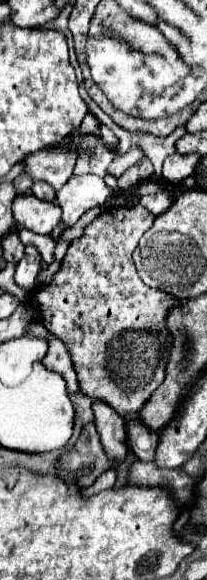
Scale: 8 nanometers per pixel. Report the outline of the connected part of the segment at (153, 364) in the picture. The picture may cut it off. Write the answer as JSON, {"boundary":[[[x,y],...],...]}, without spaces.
{"boundary":[[[141,204],[131,208],[105,210],[85,228],[81,238],[71,242],[63,258],[63,268],[55,274],[53,282],[31,292],[29,296],[33,312],[41,318],[43,326],[67,346],[75,364],[81,392],[91,396],[93,400],[103,400],[119,416],[137,414],[143,408],[153,390],[163,382],[171,352],[173,336],[169,334],[169,330],[165,332],[163,322],[167,312],[177,308],[179,300],[169,296],[167,292],[145,286],[131,258],[133,250],[139,244],[139,238],[149,226],[153,226],[153,220],[155,216],[147,212],[147,208],[141,208]]]}

